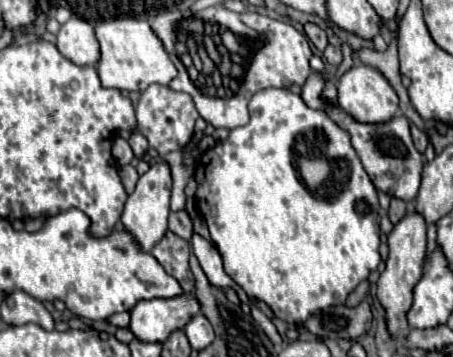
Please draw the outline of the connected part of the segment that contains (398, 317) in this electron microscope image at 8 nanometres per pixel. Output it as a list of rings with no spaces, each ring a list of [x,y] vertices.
[[[412,211],[406,213],[392,229],[388,235],[388,247],[390,255],[386,259],[386,267],[380,273],[378,279],[378,299],[382,307],[386,309],[386,319],[388,319],[388,329],[394,337],[402,339],[408,335],[408,323],[406,323],[406,313],[412,305],[412,289],[422,277],[422,263],[426,257],[426,221],[420,213]]]

